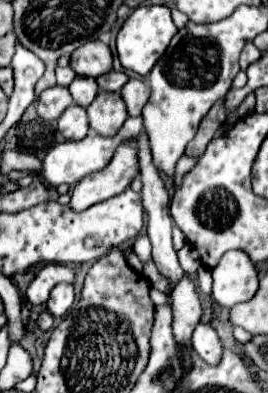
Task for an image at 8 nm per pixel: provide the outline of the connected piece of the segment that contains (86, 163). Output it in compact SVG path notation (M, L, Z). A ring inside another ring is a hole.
M136 116L136 118L128 118L128 120L124 122L122 130L120 130L116 136L112 136L112 138L104 138L104 136L98 136L98 134L90 134L90 136L78 140L78 142L72 140L72 142L56 144L52 150L46 152L46 156L44 156L44 160L42 160L42 168L40 168L40 170L32 170L32 174L34 174L36 180L42 182L42 184L52 184L52 186L76 184L80 178L88 176L88 174L92 174L92 172L102 170L102 168L110 162L116 146L118 146L122 140L136 138L140 132L142 132L142 116Z

